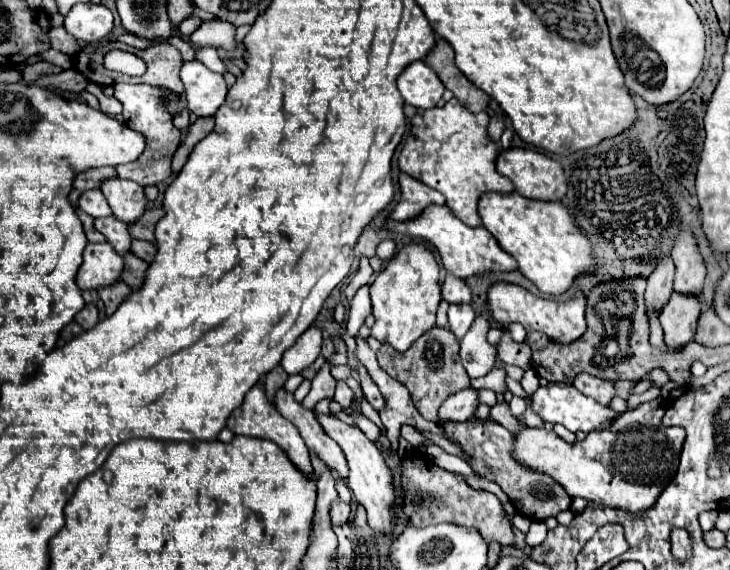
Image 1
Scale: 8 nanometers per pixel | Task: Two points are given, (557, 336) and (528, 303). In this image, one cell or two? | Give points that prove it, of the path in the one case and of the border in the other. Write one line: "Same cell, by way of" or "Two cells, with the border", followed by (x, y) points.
Same cell, by way of (543, 320)

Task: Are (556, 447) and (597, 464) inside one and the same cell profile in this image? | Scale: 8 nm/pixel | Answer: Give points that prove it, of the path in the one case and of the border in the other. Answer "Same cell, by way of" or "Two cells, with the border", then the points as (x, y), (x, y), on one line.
Same cell, by way of (562, 455)

